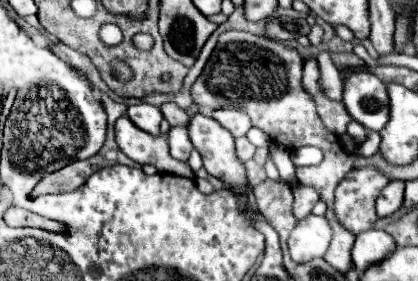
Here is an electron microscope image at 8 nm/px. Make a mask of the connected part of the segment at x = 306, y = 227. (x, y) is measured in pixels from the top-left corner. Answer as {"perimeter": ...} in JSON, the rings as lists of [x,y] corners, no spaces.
{"perimeter":[[[308,214],[292,230],[288,238],[290,256],[294,262],[308,262],[312,258],[324,256],[332,238],[332,228],[324,216]]]}

